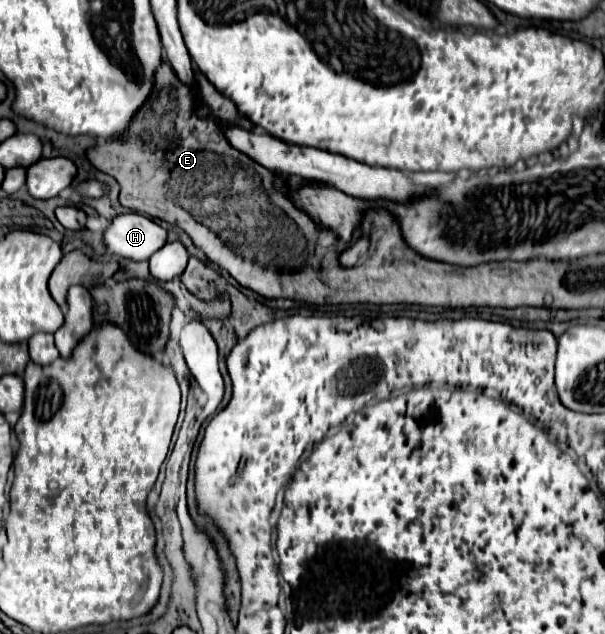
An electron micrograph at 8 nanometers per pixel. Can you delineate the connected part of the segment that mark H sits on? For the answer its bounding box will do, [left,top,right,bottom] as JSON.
[105,214,167,260]

